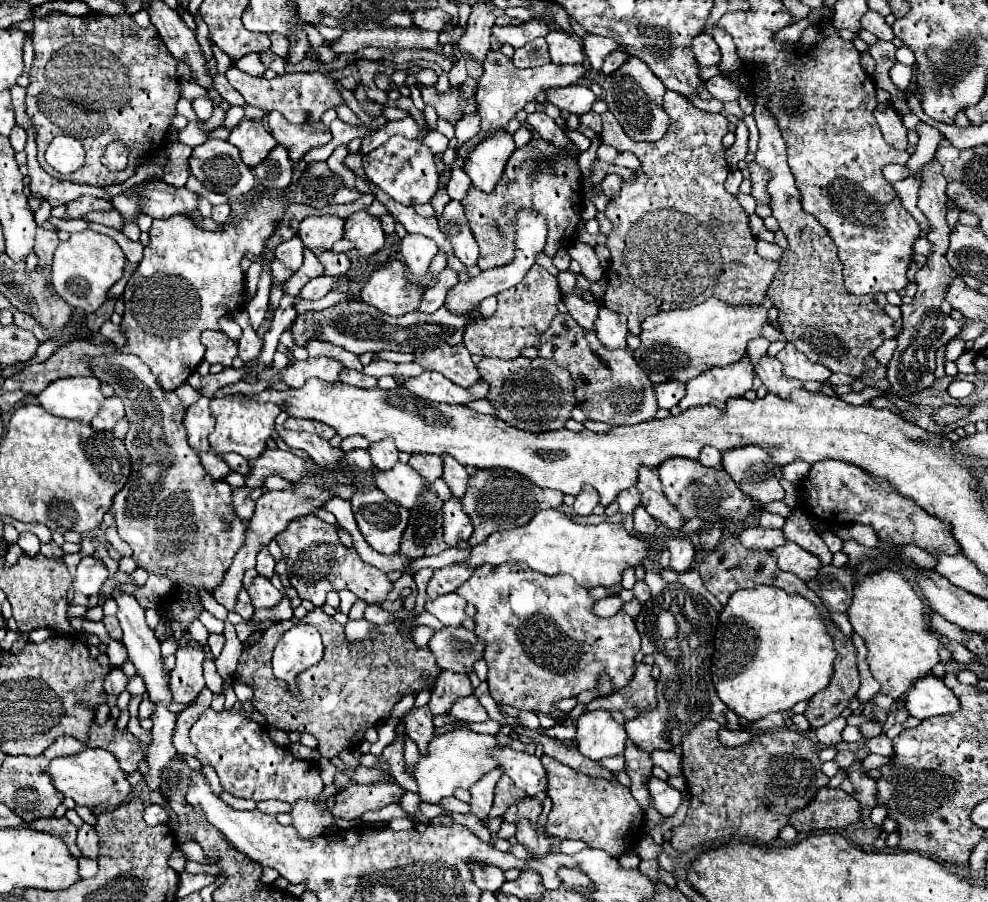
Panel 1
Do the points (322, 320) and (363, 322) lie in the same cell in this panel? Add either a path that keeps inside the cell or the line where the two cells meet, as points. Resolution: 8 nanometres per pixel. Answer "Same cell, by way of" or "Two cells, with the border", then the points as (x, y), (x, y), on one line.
Same cell, by way of (343, 325)

